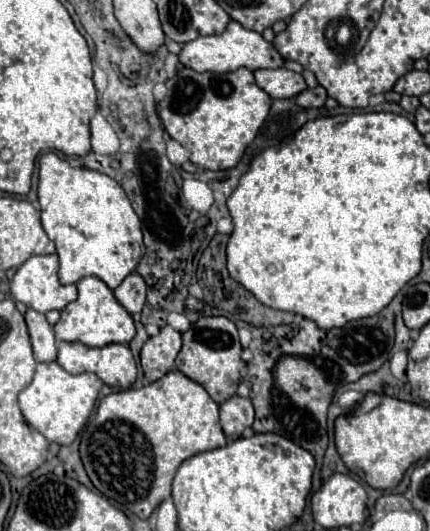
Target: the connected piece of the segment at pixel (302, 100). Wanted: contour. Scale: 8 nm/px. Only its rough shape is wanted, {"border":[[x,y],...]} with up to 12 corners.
{"border":[[316,85],[294,97],[298,107],[322,107],[326,89]]}

